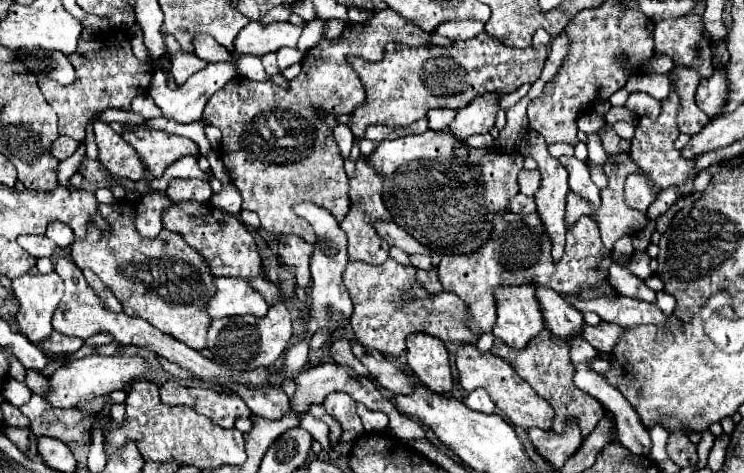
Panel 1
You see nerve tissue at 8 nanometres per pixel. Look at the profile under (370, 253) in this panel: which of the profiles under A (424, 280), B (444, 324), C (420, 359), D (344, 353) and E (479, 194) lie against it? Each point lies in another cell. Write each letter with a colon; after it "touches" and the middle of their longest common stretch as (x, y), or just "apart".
A: apart
B: touches (369, 263)
C: apart
D: apart
E: touches (382, 188)

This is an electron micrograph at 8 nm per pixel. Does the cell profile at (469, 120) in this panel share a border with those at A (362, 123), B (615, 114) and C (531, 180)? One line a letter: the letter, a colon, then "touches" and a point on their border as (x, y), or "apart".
A: touches (482, 95)
B: apart
C: apart

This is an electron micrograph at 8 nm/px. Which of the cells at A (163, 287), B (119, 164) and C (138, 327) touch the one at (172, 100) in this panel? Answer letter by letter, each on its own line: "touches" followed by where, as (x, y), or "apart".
A: apart
B: apart
C: apart

